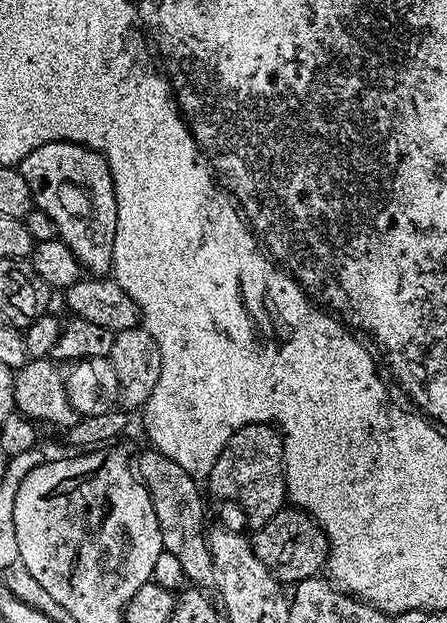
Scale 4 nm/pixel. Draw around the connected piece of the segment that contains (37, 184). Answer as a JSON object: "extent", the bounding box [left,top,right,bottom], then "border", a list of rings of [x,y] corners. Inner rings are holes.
{"extent":[19,140,117,278],"border":[[[46,140],[43,146],[31,150],[19,165],[31,194],[35,208],[47,214],[55,226],[61,241],[75,254],[82,269],[94,277],[101,278],[114,267],[117,246],[117,193],[115,182],[109,173],[109,162],[94,148],[86,148],[84,143],[72,140]]]}

